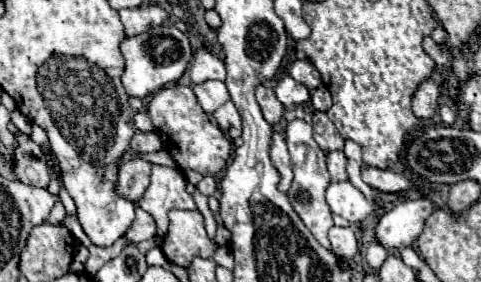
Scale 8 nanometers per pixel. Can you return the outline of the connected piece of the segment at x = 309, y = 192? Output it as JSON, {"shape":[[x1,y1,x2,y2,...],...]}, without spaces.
{"shape":[[293,120,285,128,285,138,291,154,291,164,293,164,293,184,289,190,289,202,303,220,303,224,311,230,311,234,317,238,317,242,325,248,331,248,327,232,333,226,331,220,331,210,325,202,325,188,329,186,329,174,327,174,327,162,325,162,325,152,319,148,319,144,313,138,313,128,305,120]]}

